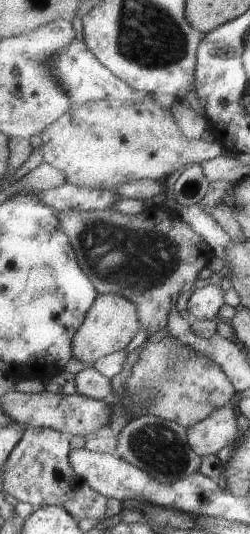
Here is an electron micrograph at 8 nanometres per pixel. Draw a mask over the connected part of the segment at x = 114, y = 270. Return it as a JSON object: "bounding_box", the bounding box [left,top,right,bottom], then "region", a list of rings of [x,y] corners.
{"bounding_box":[57,204,217,334],"region":[[[149,204],[144,212],[137,215],[124,214],[116,209],[70,209],[58,211],[57,214],[78,251],[79,261],[99,292],[116,293],[136,302],[140,309],[143,329],[148,329],[150,334],[169,326],[171,310],[176,306],[176,300],[196,286],[200,272],[210,266],[214,256],[217,256],[214,247],[183,219],[180,210],[172,212],[165,206]]]}

